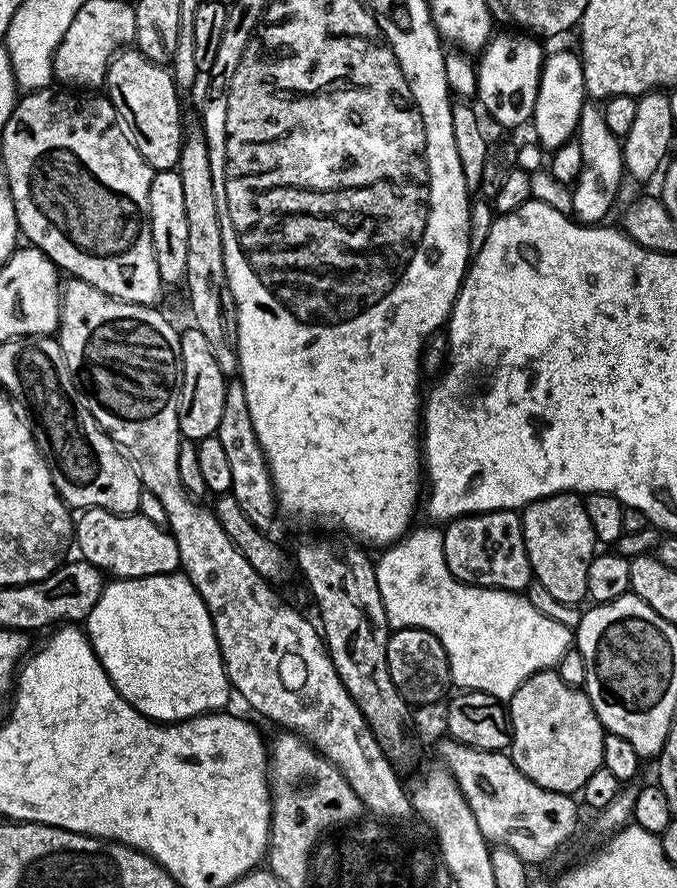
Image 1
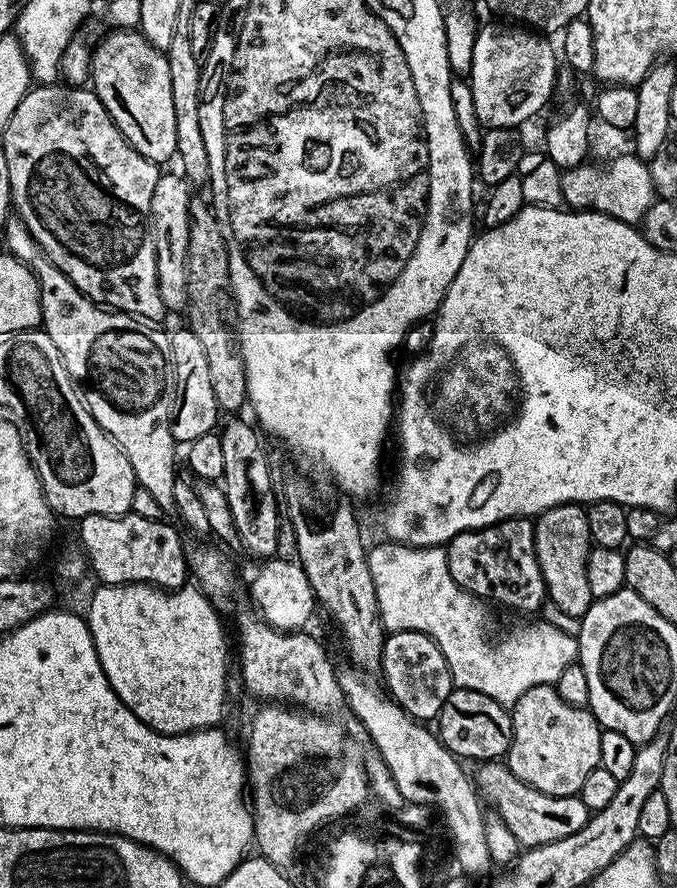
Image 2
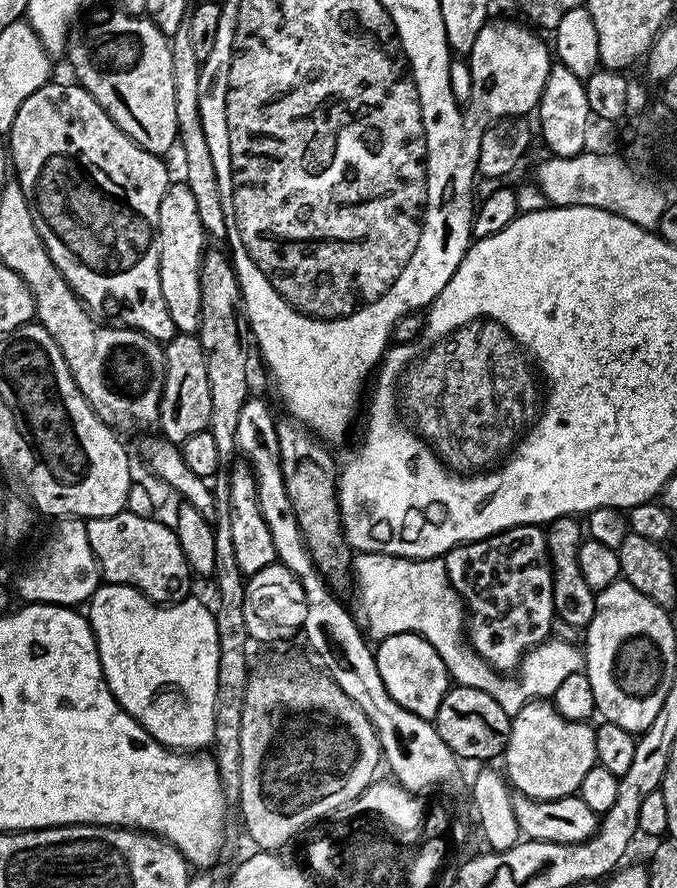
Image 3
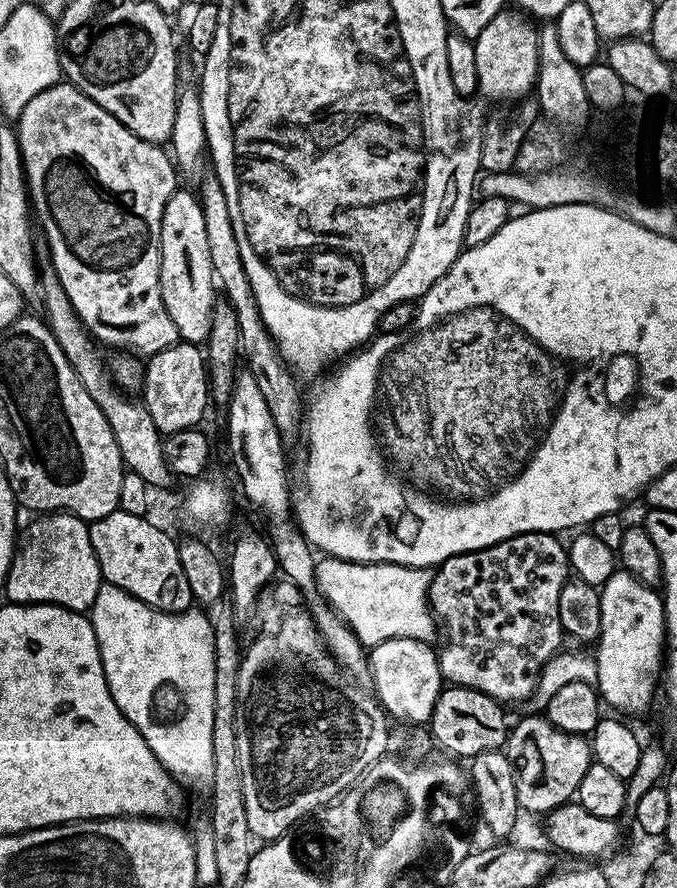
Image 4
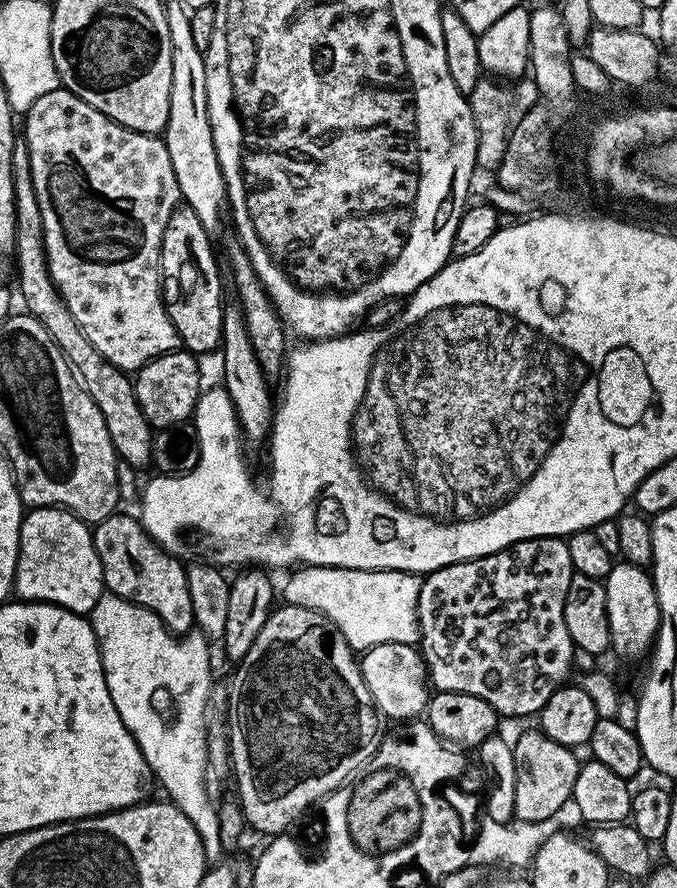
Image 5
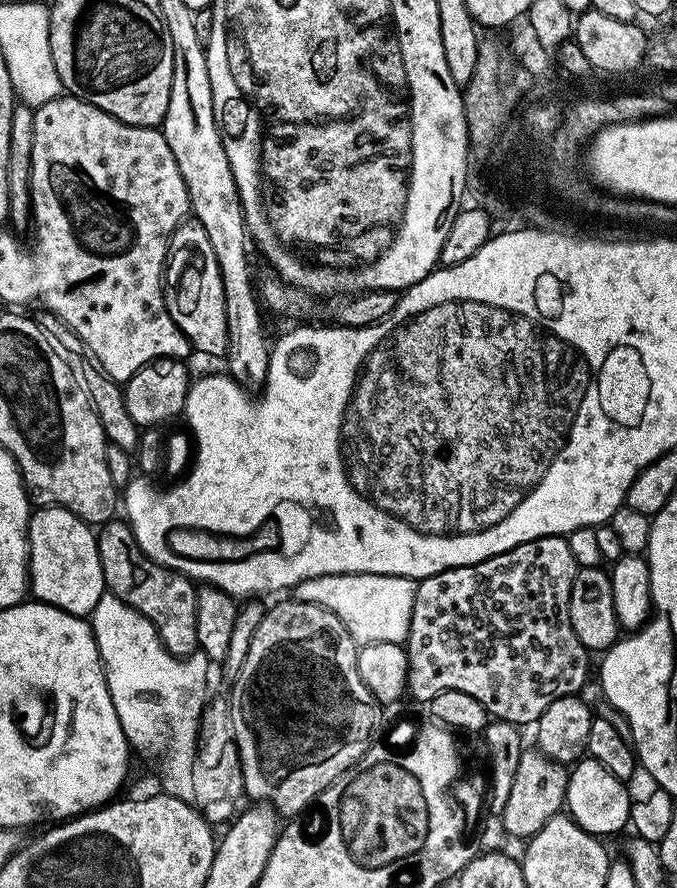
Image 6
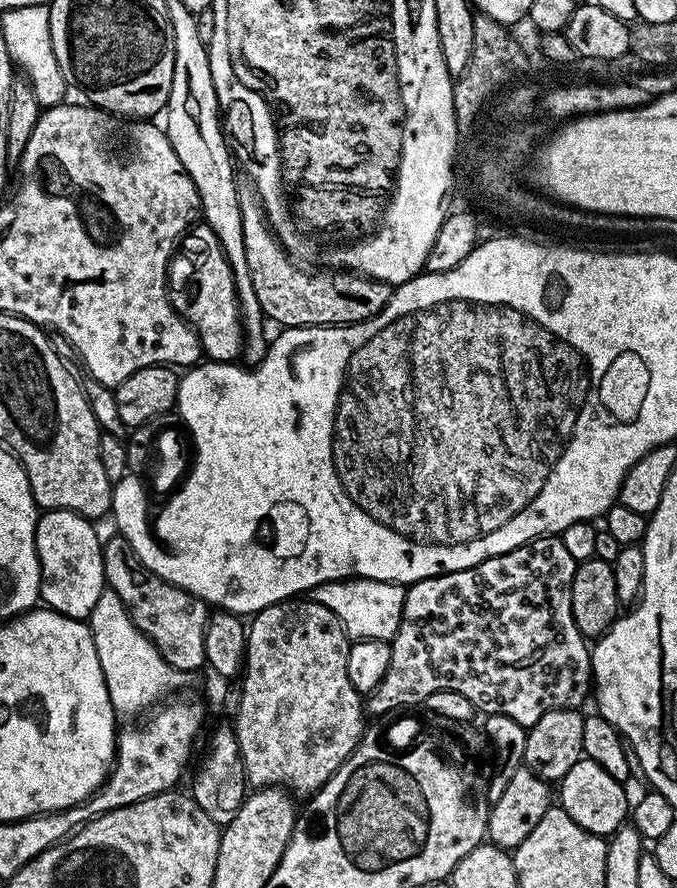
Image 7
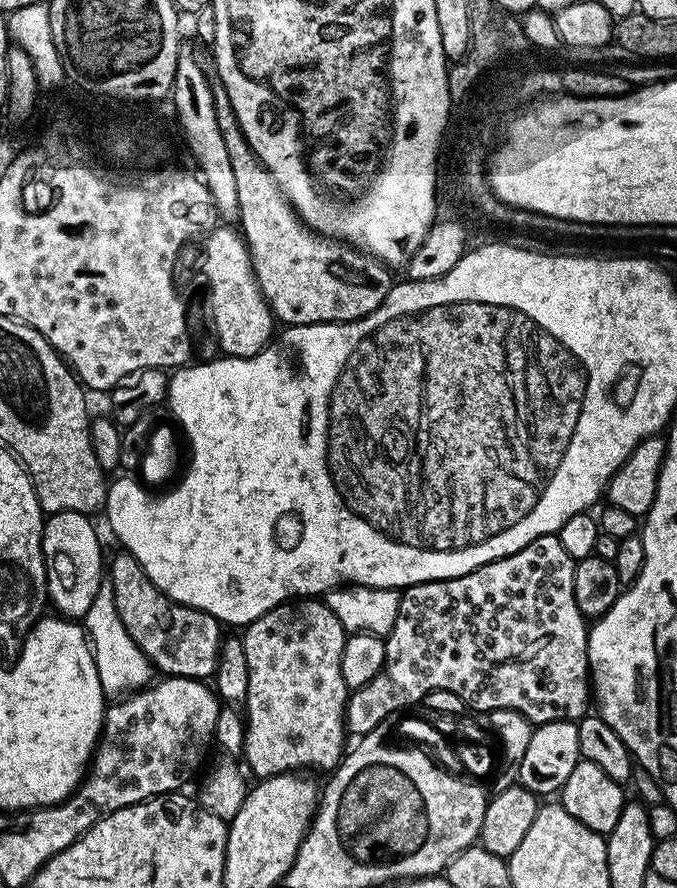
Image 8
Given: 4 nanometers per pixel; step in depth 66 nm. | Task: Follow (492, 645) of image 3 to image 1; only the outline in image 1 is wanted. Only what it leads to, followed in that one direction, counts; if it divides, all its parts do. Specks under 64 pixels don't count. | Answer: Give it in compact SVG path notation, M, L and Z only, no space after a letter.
M503 508L497 512L480 512L477 516L459 516L456 520L447 521L446 527L443 529L444 553L446 554L446 566L450 566L450 574L454 574L454 578L458 578L464 584L477 584L480 588L501 588L507 592L523 593L533 583L534 577L530 566L530 558L526 558L526 542L522 534L520 517L521 513L519 511Z

